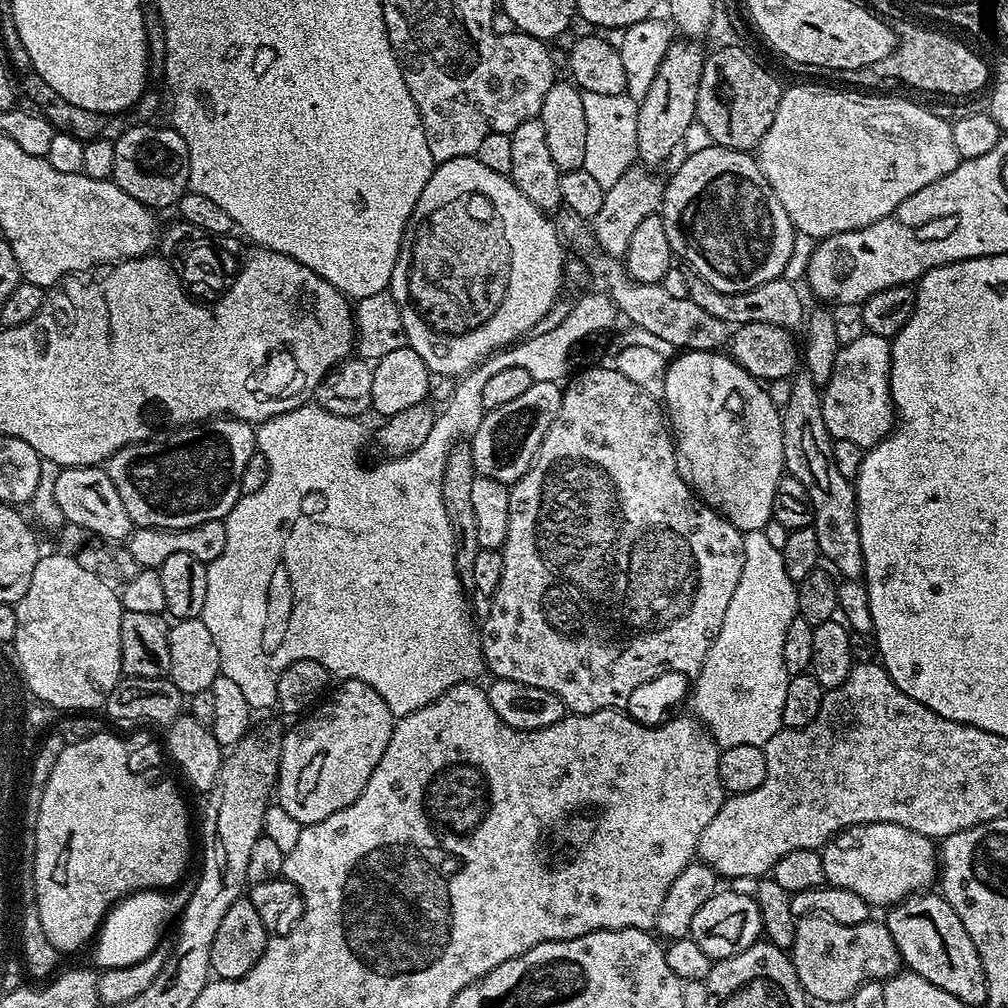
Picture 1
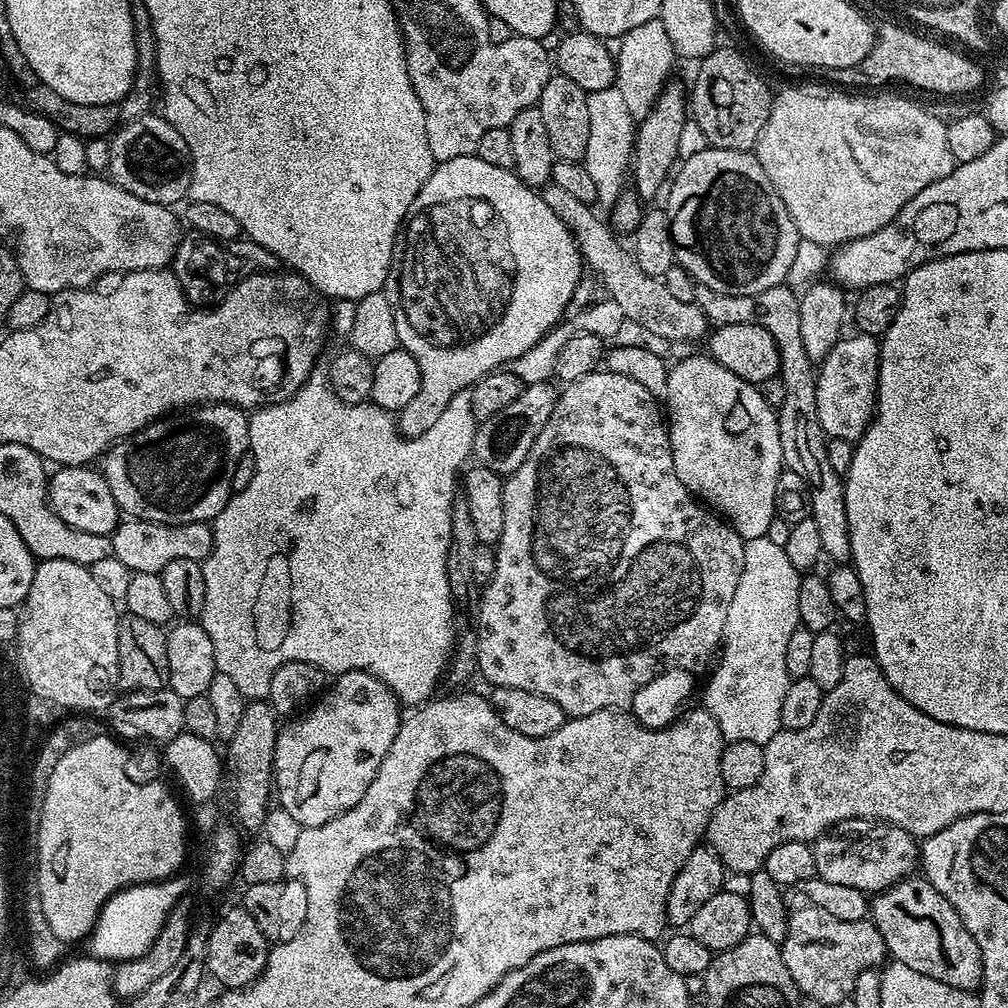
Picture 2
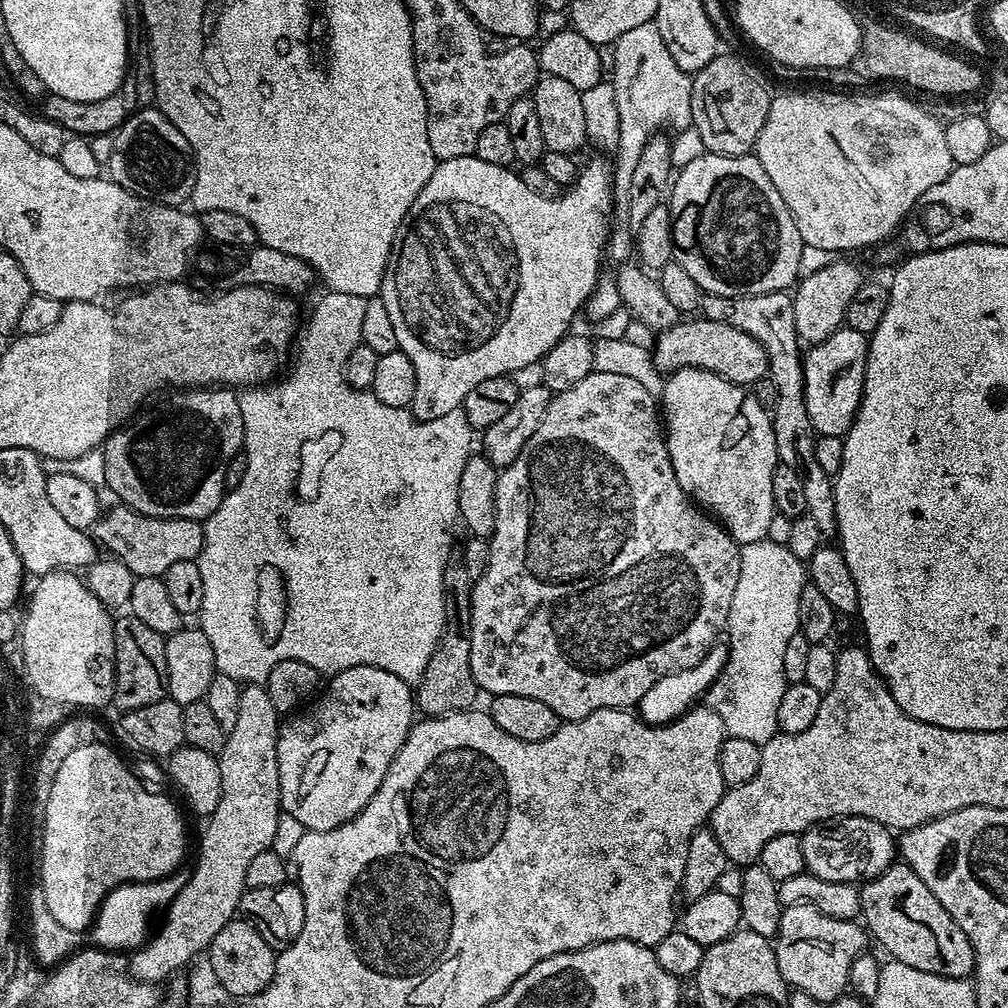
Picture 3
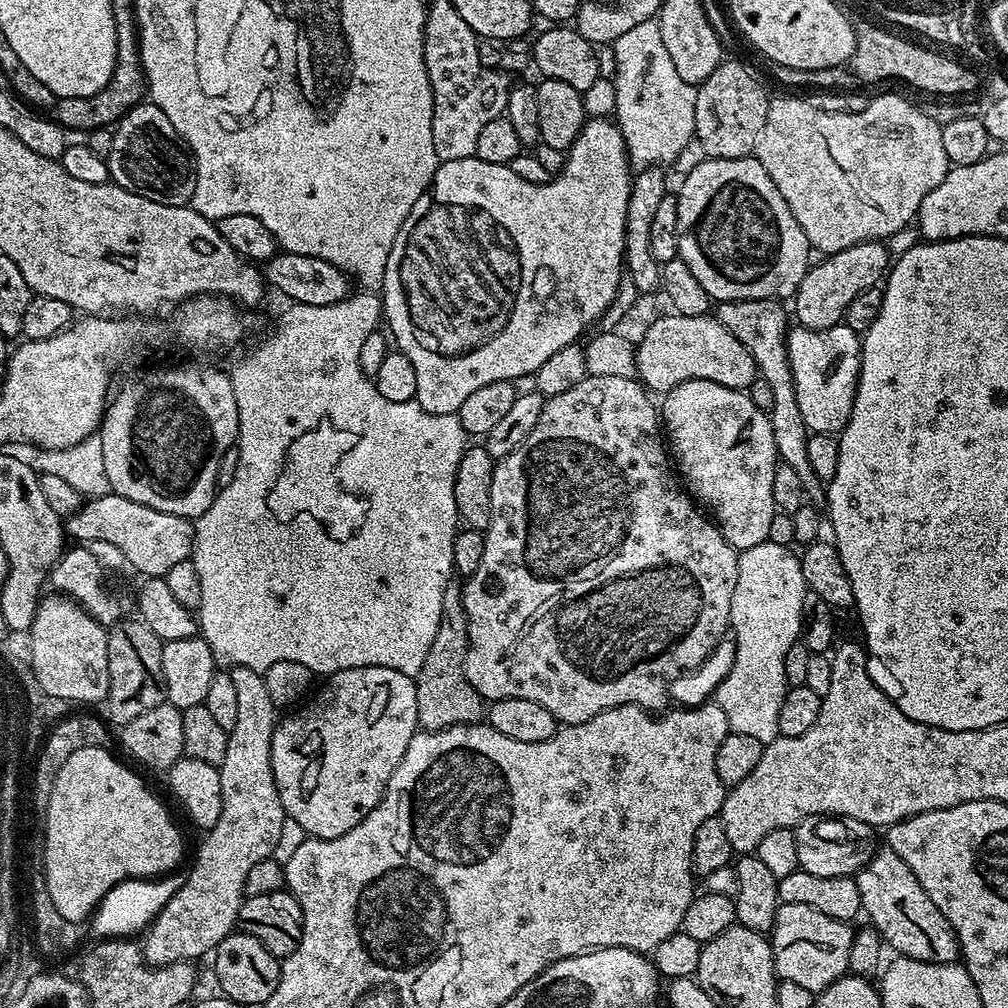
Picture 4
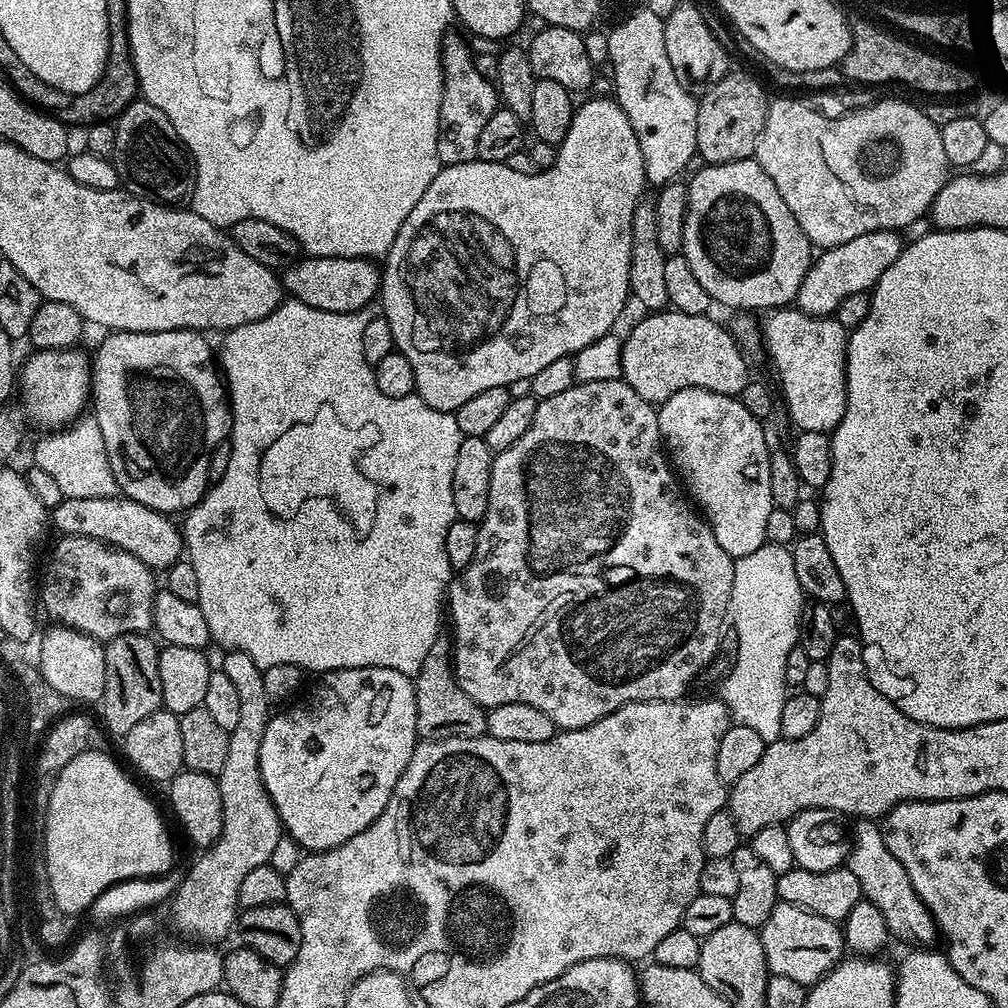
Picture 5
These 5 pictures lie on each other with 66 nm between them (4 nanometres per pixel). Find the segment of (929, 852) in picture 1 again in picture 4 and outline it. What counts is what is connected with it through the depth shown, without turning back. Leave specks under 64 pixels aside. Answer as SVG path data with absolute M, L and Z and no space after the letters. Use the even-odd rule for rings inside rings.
M808 816L796 825L794 831L798 842L799 871L818 874L818 878L855 877L872 860L878 847L878 841L872 837L873 825L849 816Z

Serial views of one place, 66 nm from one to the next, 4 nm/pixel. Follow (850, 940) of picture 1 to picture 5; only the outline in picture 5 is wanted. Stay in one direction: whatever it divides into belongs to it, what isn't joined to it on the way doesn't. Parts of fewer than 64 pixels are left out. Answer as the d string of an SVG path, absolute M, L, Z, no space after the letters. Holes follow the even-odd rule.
M777 902L774 910L770 910L770 918L766 918L759 934L769 973L791 978L793 982L805 986L824 979L824 975L840 963L846 952L844 933L837 921L818 918L818 914L810 914L810 910L802 910L783 902Z

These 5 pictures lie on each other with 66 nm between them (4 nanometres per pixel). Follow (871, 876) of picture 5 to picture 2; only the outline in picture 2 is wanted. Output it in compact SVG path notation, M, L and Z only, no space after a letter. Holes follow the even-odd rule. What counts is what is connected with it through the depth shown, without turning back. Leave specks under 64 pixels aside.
M899 880L885 892L875 893L870 900L870 919L882 934L888 956L895 963L910 966L910 970L918 970L926 978L934 978L934 982L946 982L954 990L975 993L983 984L982 950L978 950L974 934L966 930L954 906L928 880Z

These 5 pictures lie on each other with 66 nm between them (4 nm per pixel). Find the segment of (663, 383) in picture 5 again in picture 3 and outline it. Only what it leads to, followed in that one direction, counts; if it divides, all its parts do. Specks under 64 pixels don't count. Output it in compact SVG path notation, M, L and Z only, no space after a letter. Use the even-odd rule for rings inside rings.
M684 318L672 328L659 333L656 346L651 349L652 358L664 374L680 368L710 370L735 384L751 386L768 374L768 355L762 345L742 330L726 326L726 322L714 322L703 318Z

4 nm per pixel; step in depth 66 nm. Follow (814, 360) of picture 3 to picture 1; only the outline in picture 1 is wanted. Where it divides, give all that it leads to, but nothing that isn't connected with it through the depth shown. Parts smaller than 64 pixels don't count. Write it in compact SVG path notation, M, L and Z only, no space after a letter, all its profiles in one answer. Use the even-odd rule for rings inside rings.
M864 332L845 343L834 358L834 370L823 385L820 409L824 425L833 440L854 442L865 450L885 440L898 420L890 390L892 345L878 334Z

